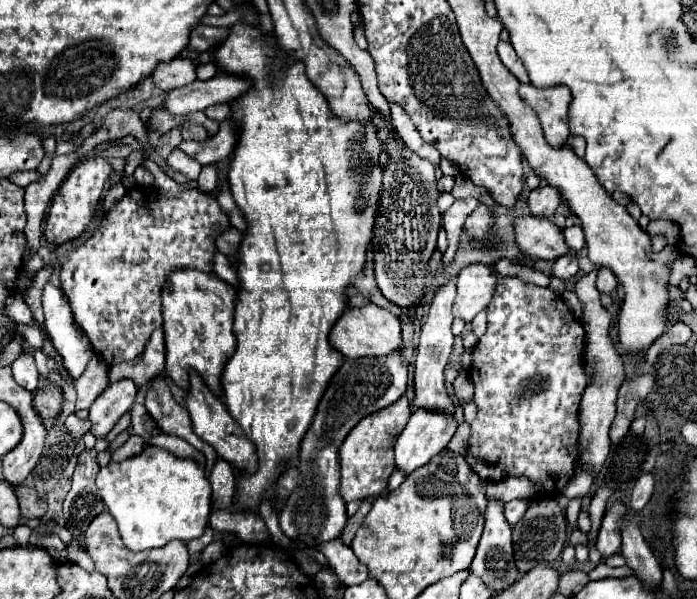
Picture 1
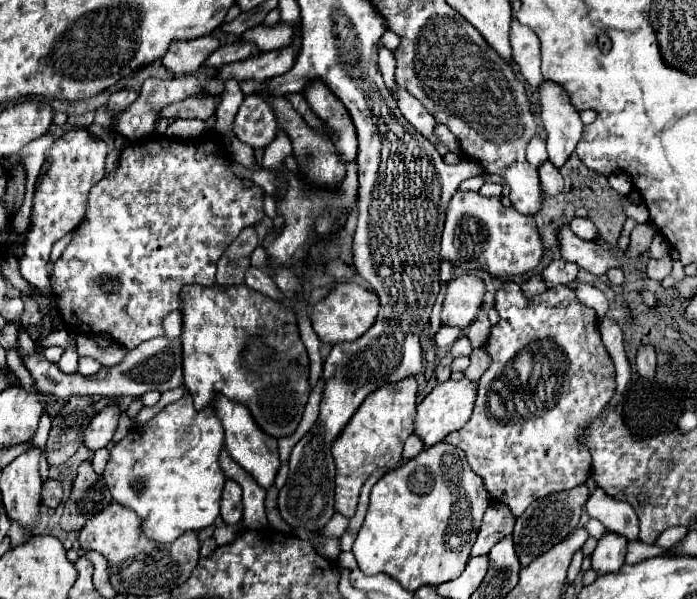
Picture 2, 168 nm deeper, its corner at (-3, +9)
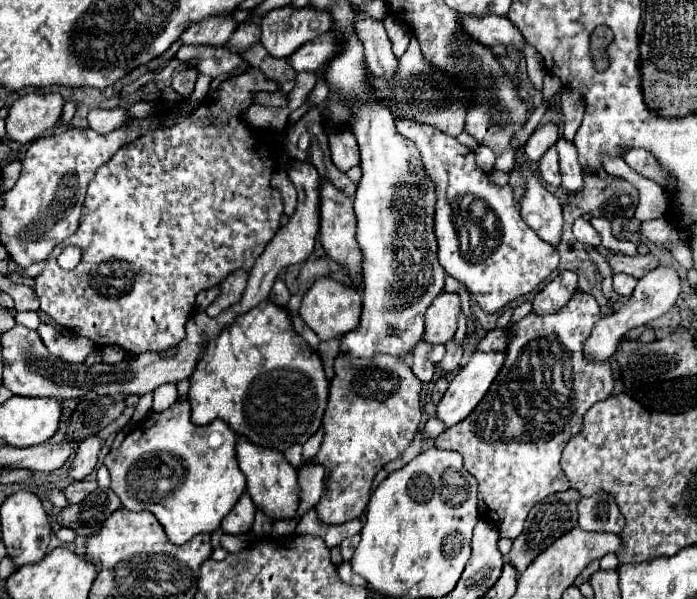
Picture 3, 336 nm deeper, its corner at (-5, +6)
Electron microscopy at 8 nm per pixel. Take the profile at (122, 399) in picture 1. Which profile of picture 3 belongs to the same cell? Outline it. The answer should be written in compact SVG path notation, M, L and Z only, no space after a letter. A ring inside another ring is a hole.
M87 437L79 445L79 449L75 453L75 459L71 463L71 469L69 469L69 481L71 483L85 479L97 467L99 451L101 451L101 441L97 437Z

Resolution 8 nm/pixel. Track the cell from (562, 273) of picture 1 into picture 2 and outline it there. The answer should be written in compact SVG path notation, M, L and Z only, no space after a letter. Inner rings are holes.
M553 260L545 270L543 270L543 280L547 288L559 286L559 284L571 284L577 276L579 266L575 262L565 262L565 260Z

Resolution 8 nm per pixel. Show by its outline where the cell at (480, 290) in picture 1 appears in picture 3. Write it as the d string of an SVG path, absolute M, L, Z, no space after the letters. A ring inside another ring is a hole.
M443 291L435 301L429 305L425 313L425 333L423 341L431 345L447 343L457 329L457 315L461 311L459 295Z

